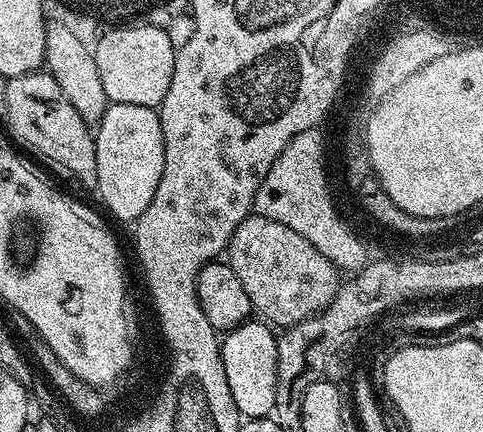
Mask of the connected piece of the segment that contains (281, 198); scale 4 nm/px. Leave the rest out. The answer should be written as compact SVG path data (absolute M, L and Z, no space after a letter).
M319 127L301 131L301 135L294 137L285 151L277 155L257 191L253 209L256 214L283 223L297 235L304 236L337 270L362 270L369 261L367 249L359 242L358 232L354 228L346 230L339 224L327 200L324 184L329 180L329 173L323 166L323 131Z

